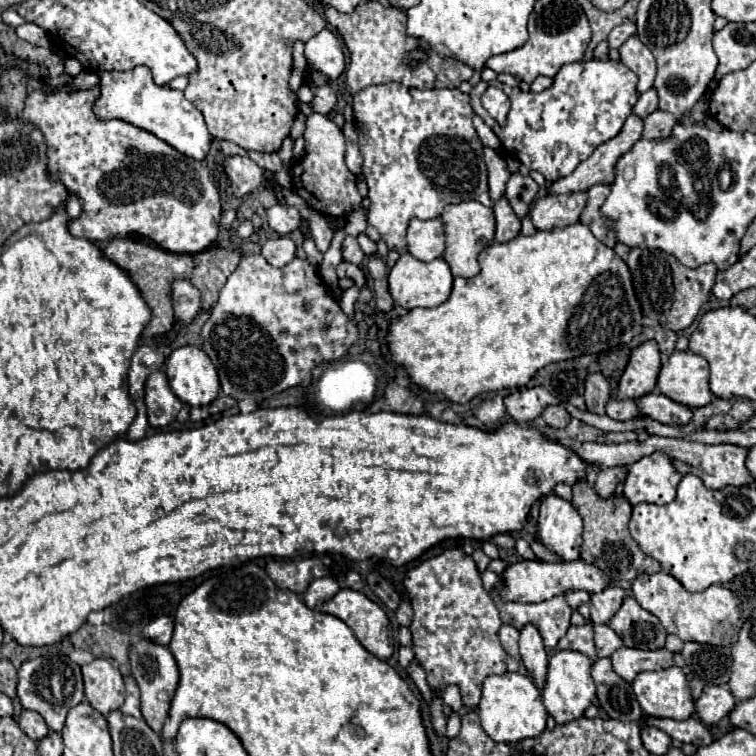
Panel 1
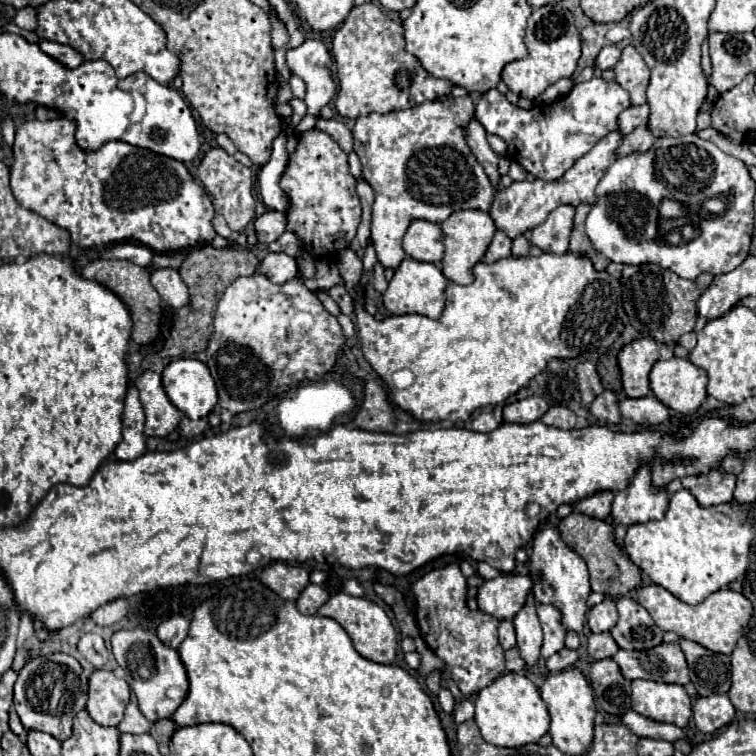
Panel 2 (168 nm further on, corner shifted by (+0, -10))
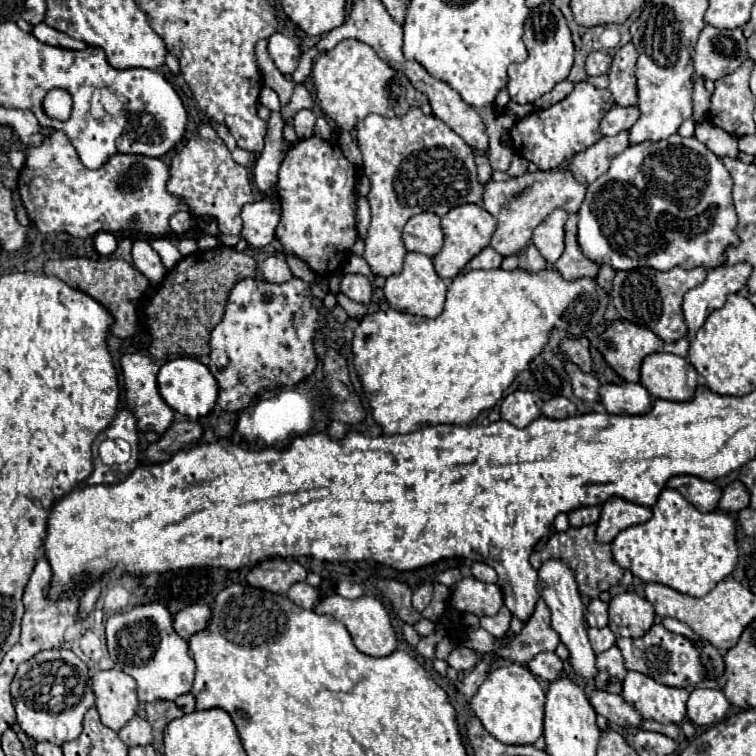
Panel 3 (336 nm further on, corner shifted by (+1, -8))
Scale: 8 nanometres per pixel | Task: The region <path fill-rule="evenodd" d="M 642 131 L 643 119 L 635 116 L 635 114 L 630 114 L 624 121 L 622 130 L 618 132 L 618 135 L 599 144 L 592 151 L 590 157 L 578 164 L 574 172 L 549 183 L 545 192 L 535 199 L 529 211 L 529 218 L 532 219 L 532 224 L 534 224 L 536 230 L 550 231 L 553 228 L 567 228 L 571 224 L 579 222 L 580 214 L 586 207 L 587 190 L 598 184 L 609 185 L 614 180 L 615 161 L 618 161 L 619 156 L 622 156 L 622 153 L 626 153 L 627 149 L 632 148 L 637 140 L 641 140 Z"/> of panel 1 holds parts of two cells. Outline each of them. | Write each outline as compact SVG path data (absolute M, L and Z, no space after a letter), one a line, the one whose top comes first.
M630 114L624 121L622 130L618 132L618 135L599 144L599 146L592 151L590 157L586 158L581 164L578 164L574 172L549 183L545 192L553 196L559 196L559 194L569 194L571 192L587 192L589 188L598 184L609 185L615 178L615 161L618 161L619 156L622 156L622 153L626 153L627 149L632 148L637 140L641 140L642 131L643 119L635 116L635 114Z
M544 192L531 205L529 218L537 231L567 228L579 222L586 201L587 192L571 192L559 196Z

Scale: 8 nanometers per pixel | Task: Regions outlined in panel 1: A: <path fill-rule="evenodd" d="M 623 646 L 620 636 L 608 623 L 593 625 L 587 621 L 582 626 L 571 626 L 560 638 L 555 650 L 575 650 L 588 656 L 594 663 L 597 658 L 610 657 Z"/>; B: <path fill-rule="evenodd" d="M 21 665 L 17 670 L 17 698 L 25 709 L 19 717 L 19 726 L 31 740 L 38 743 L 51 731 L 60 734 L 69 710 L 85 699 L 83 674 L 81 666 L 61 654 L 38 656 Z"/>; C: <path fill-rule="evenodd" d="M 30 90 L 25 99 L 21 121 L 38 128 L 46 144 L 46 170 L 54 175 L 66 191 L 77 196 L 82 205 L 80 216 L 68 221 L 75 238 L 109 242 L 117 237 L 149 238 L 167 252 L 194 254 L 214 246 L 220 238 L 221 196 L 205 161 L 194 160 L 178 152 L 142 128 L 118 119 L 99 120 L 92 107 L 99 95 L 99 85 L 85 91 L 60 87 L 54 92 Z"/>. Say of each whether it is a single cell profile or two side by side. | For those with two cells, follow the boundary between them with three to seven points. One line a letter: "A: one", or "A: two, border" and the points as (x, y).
A: two, border (593, 625), (592, 638), (595, 652), (598, 656)
B: two, border (24, 709), (35, 711), (43, 719), (50, 731)
C: one

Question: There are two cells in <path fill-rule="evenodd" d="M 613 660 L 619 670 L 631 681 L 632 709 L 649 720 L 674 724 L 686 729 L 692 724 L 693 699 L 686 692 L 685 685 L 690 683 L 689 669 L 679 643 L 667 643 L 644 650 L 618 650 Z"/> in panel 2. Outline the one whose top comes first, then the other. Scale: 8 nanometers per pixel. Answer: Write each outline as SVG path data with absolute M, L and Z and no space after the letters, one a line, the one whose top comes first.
M665 641L659 646L644 650L618 650L613 660L619 666L619 670L626 680L652 680L653 682L666 682L671 684L686 685L691 682L689 669L679 643L667 643Z
M631 680L631 706L632 709L649 720L674 724L686 729L692 724L693 699L686 692L685 685L666 682L653 682L652 680Z

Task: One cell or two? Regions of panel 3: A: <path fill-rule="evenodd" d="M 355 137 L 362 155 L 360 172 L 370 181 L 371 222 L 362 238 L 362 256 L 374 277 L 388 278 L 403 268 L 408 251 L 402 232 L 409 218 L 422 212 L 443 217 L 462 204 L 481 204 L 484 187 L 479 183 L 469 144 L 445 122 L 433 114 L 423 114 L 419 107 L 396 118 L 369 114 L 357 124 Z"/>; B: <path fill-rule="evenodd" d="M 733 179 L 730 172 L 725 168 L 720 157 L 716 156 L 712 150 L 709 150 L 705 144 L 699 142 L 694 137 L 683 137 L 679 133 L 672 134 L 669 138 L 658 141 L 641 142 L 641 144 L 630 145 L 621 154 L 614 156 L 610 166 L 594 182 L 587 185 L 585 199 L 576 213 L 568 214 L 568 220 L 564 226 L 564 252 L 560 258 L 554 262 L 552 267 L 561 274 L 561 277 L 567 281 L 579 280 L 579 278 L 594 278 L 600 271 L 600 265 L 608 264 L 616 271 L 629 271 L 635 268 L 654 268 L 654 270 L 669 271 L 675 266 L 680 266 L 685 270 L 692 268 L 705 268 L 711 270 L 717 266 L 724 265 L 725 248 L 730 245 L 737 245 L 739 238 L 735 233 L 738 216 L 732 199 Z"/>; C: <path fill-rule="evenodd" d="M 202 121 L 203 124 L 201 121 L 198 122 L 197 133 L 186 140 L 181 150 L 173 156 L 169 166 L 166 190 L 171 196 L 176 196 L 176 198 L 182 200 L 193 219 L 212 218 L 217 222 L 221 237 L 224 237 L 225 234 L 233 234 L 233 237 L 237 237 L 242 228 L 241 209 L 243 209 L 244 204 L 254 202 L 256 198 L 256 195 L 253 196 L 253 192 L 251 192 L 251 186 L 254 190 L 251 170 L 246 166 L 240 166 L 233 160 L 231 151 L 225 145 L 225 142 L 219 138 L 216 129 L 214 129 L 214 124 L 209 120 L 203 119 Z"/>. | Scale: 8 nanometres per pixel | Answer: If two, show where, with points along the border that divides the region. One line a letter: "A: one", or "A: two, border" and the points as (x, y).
A: one
B: two, border (576, 213), (576, 242), (578, 247), (585, 256), (599, 265)
C: one

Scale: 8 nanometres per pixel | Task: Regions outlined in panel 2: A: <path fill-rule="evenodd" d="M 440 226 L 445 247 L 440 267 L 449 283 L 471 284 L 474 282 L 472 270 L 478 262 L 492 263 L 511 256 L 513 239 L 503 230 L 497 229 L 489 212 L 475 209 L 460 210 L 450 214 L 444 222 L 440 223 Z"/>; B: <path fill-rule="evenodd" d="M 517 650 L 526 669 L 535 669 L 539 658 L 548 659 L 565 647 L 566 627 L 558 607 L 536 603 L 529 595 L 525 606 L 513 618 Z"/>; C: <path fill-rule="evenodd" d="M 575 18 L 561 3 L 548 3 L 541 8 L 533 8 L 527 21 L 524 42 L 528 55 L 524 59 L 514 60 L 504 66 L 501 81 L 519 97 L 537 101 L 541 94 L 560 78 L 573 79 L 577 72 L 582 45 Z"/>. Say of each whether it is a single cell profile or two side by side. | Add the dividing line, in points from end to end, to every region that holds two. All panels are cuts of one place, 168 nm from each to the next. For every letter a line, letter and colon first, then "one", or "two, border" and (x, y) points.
A: two, border (496, 228), (482, 257), (483, 260)
B: two, border (536, 603), (534, 608), (542, 630), (541, 656)
C: one

